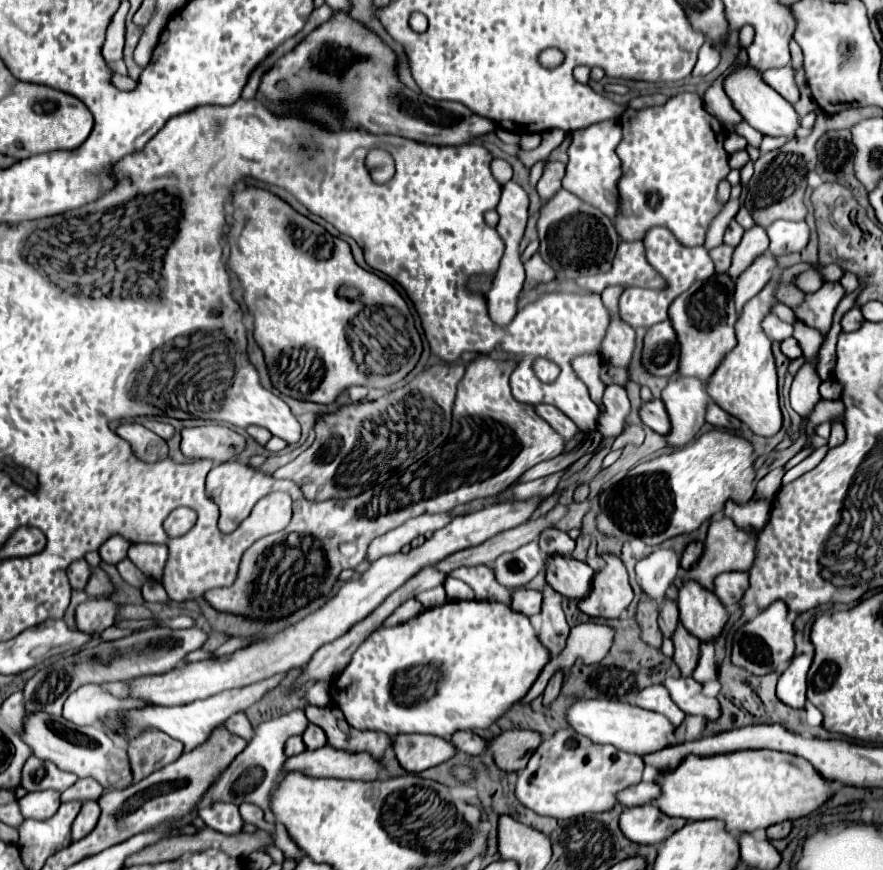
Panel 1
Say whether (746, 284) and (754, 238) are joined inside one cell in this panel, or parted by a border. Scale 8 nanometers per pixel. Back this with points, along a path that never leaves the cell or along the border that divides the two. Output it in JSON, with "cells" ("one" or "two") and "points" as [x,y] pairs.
{"cells":"two","points":[[736,279],[744,272],[745,267],[748,267],[753,262],[753,259],[760,257],[760,254],[768,252]]}

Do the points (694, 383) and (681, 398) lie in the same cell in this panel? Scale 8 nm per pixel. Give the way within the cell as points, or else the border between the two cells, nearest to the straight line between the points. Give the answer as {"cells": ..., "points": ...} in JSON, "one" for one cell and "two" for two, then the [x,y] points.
{"cells":"one","points":[[688,396]]}

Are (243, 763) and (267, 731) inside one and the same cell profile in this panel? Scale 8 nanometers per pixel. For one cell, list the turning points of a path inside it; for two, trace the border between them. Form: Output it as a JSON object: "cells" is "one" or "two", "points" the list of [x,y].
{"cells":"one","points":[[254,746]]}

